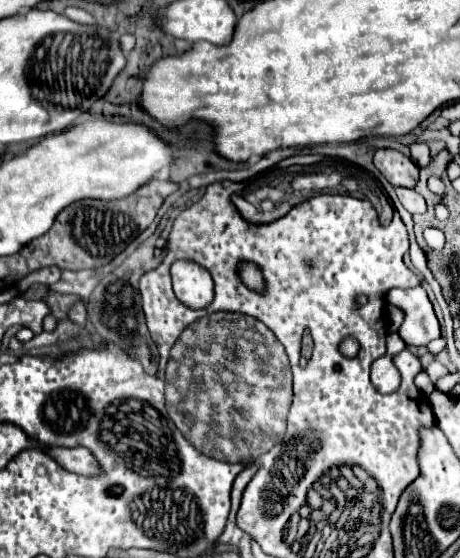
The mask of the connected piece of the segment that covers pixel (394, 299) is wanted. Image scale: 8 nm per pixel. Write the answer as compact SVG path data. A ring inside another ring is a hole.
M423 287L391 289L387 301L405 311L405 321L399 327L399 335L407 345L427 345L431 339L441 335L433 305Z

